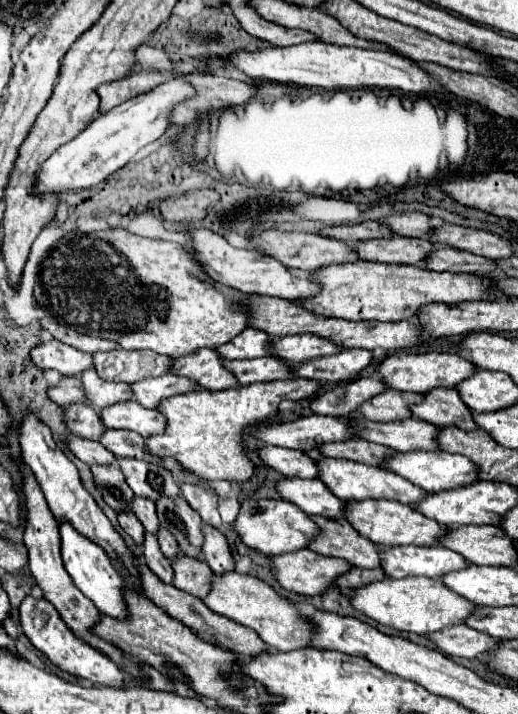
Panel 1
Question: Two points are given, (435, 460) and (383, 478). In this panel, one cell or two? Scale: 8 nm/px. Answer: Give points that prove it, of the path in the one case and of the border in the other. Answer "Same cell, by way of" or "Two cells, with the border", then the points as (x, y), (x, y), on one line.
Two cells, with the border (384, 466), (397, 473), (397, 475), (405, 477), (407, 481), (426, 489), (430, 494)

